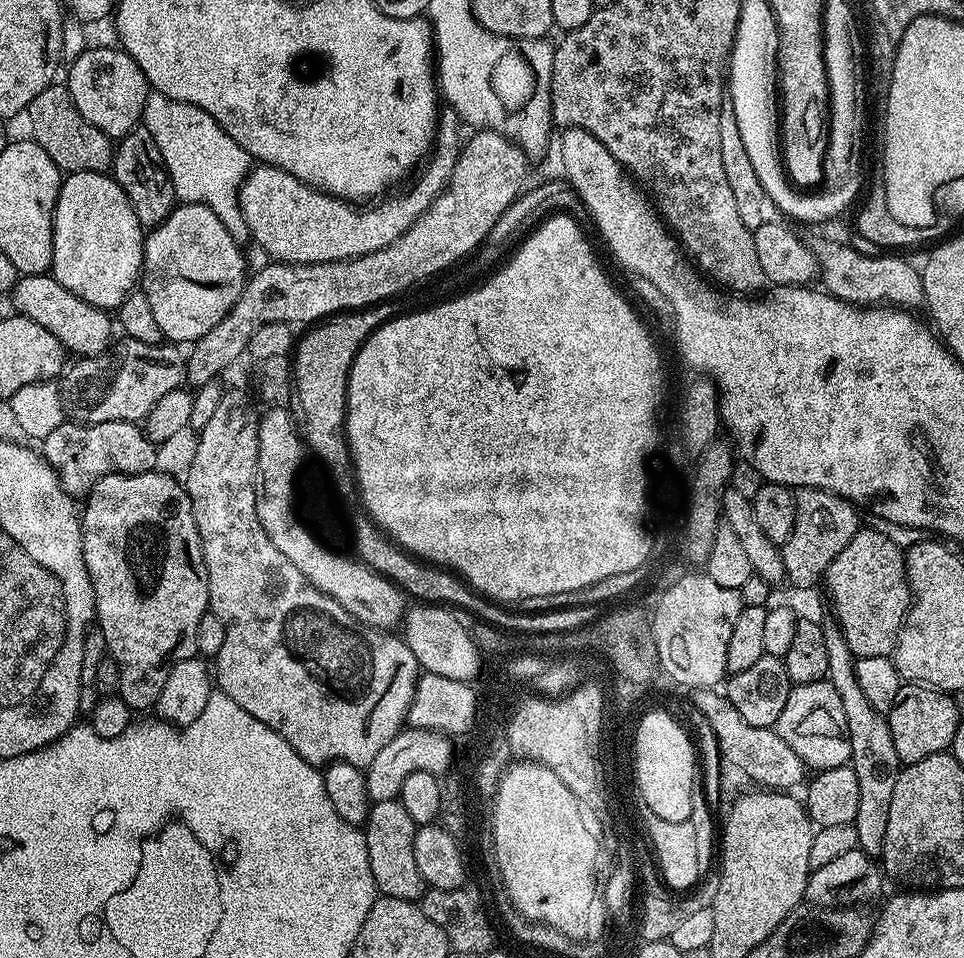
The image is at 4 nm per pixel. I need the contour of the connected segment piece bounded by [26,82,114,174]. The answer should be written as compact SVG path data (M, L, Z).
M53 82L46 90L42 90L42 94L38 94L38 98L34 98L34 102L28 104L26 109L27 116L28 124L32 127L32 132L30 132L31 139L36 140L38 146L42 146L42 150L46 150L46 154L50 154L50 158L54 158L54 162L59 166L61 173L107 173L111 169L114 151L113 141L106 134L102 134L102 130L98 130L98 126L90 126L90 122L86 122L86 118L82 118L82 114L78 114L67 87L63 83Z

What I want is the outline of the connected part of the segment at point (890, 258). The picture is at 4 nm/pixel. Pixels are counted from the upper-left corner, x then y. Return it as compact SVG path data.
M821 239L820 245L815 245L814 251L818 261L818 280L823 291L828 295L843 300L846 304L857 306L884 306L903 308L905 310L916 310L924 304L924 277L921 269L916 268L908 260L903 260L900 254L872 254L867 256L864 252L852 248L851 245L836 244L834 241Z

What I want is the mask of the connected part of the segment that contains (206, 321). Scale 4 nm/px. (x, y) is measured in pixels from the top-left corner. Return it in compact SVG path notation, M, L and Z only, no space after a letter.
M181 203L157 228L145 235L142 291L150 302L154 322L165 341L191 345L202 338L202 334L210 334L210 330L214 330L226 314L230 314L246 283L244 256L240 248L241 245L229 234L226 226L222 226L218 214L201 204Z

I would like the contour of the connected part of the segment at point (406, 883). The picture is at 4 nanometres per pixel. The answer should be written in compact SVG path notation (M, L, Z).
M399 799L375 802L369 807L362 831L366 838L366 854L370 858L370 874L374 874L376 891L380 896L416 902L424 895L424 879L422 874L418 874L418 866L414 866L414 834L417 827Z

